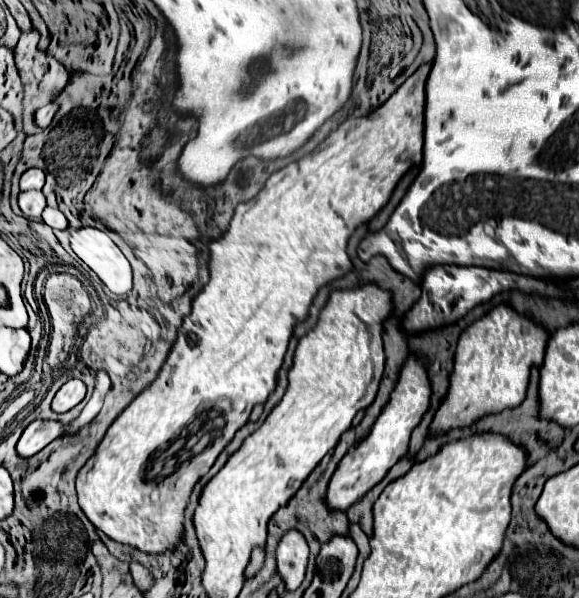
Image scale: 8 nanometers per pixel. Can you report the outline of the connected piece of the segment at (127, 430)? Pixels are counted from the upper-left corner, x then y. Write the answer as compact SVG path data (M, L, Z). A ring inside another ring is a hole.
M422 65L412 77L408 77L398 91L384 103L380 105L374 113L366 115L366 117L356 117L356 119L348 119L344 121L336 131L332 131L328 135L328 139L318 145L308 157L300 159L298 163L290 163L284 169L276 171L270 175L270 179L266 181L264 189L250 201L240 203L234 211L234 217L230 221L230 227L226 229L224 235L220 235L218 239L214 239L210 243L210 261L208 261L208 271L210 271L210 279L208 283L202 287L202 291L192 299L192 311L190 315L186 315L186 319L182 319L182 325L178 327L178 335L176 341L172 343L170 355L166 357L158 377L154 379L154 383L150 387L146 387L146 391L142 391L120 415L118 419L110 425L110 429L106 431L102 443L98 445L96 453L88 459L88 463L80 469L78 477L76 477L76 489L78 489L78 499L80 499L80 507L86 513L86 517L94 523L94 527L102 533L106 533L110 539L120 541L124 545L136 547L144 553L162 553L162 551L174 551L174 547L178 547L182 543L182 531L184 531L184 509L188 505L190 493L194 489L194 485L200 481L200 477L204 477L208 473L208 469L214 465L216 457L222 453L222 449L232 441L234 433L246 425L250 411L254 405L258 403L266 403L268 395L274 391L276 387L276 373L282 367L292 331L296 327L296 323L304 321L308 317L308 309L312 305L312 299L316 297L316 293L328 285L330 281L346 275L352 269L352 263L346 255L346 243L350 239L350 235L354 233L354 229L360 223L370 221L390 199L396 183L400 181L400 177L412 167L412 165L420 165L422 161L422 133L424 133L424 85L430 73L430 65Z

